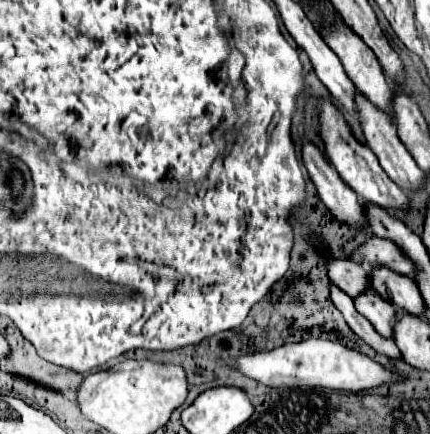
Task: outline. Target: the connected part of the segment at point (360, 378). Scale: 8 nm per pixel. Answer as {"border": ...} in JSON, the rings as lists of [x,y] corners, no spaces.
{"border":[[[306,339],[302,343],[288,343],[272,351],[262,351],[262,353],[252,353],[252,355],[242,355],[238,359],[230,359],[224,365],[266,387],[306,385],[306,387],[328,387],[336,391],[362,391],[362,389],[372,389],[380,383],[394,379],[392,373],[388,373],[382,365],[370,361],[360,351],[348,349],[328,339]]]}

